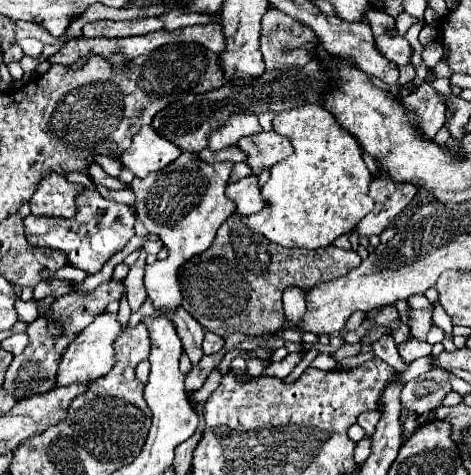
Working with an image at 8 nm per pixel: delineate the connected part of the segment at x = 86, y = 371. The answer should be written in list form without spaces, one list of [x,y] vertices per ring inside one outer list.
[[[98,315],[86,329],[80,331],[80,335],[66,347],[60,365],[58,365],[58,387],[72,385],[72,383],[86,383],[92,379],[98,379],[110,371],[114,365],[114,349],[112,343],[120,335],[120,323],[116,315]]]

